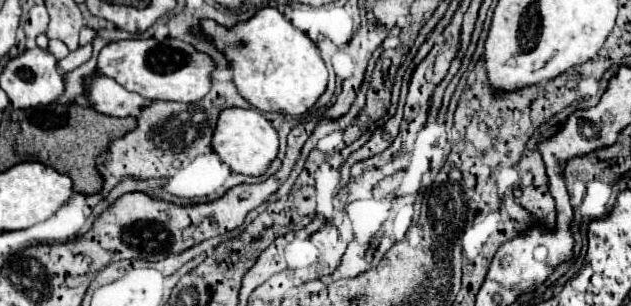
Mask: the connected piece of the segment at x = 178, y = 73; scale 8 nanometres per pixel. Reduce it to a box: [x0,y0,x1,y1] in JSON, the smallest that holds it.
[100,39,216,101]

